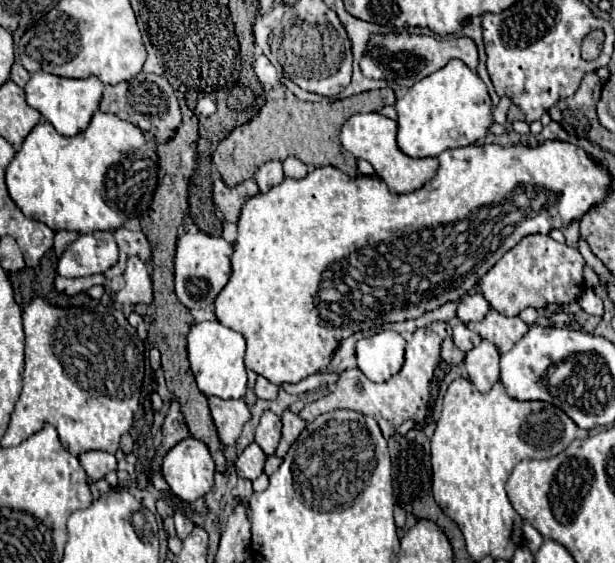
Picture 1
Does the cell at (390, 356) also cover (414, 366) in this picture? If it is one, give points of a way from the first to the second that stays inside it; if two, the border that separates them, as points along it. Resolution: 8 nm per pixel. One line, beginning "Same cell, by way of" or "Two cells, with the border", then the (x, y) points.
Two cells, with the border (358, 367), (371, 382), (388, 382), (403, 367), (404, 351), (407, 343)

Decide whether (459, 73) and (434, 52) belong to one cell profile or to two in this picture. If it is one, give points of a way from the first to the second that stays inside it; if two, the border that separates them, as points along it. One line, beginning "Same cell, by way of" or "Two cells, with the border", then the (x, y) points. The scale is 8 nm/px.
Two cells, with the border (405, 90), (408, 90), (415, 82), (422, 80), (425, 76), (437, 72), (437, 70), (440, 70), (454, 59), (462, 60), (471, 70), (476, 71)

